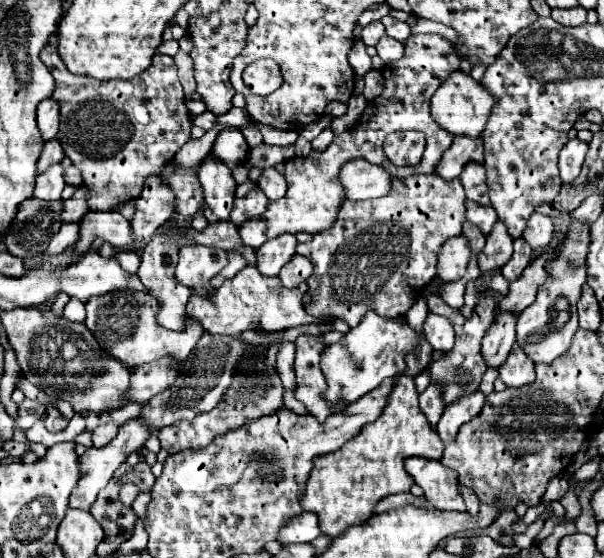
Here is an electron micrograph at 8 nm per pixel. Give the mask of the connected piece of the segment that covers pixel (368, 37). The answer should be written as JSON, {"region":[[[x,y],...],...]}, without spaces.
{"region":[[[371,22],[371,24],[367,24],[367,26],[363,28],[361,40],[365,42],[365,46],[375,46],[383,34],[385,34],[383,24],[381,24],[381,22]]]}

